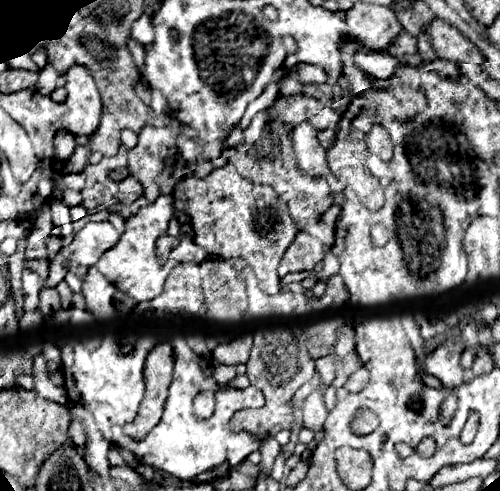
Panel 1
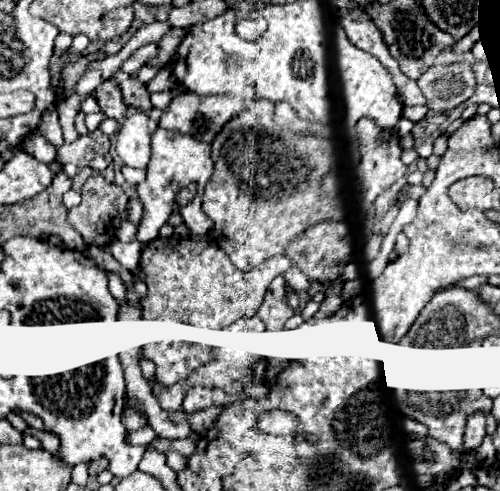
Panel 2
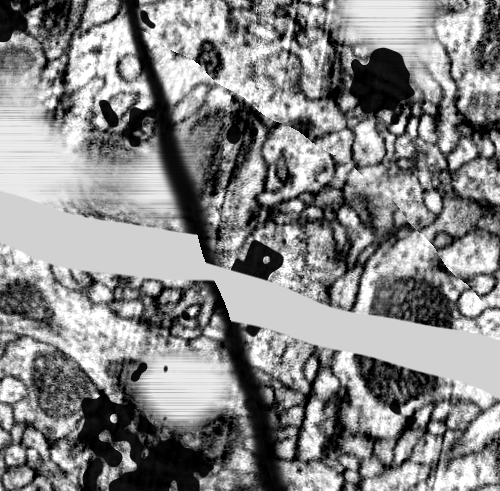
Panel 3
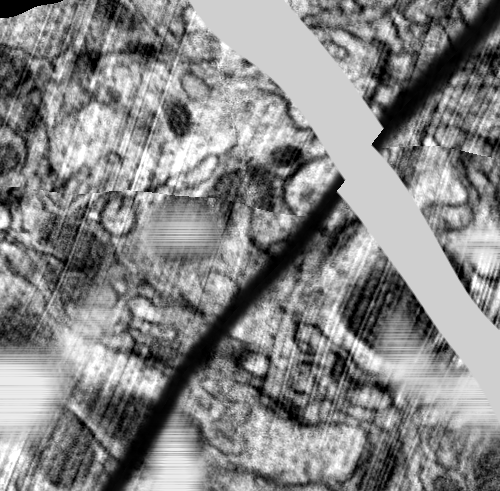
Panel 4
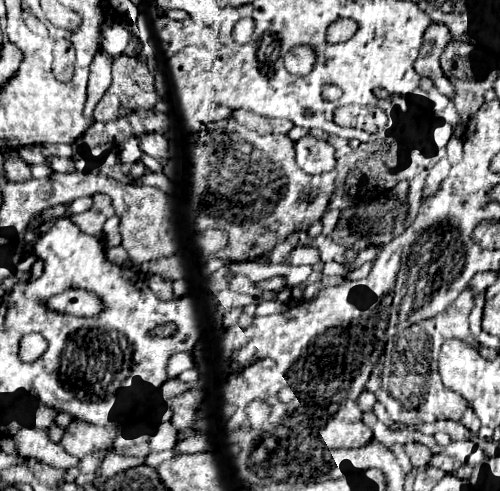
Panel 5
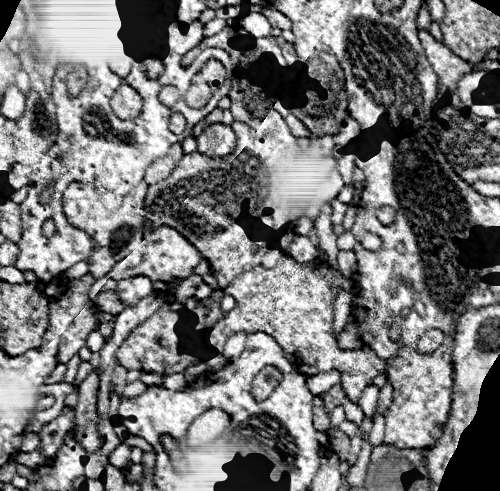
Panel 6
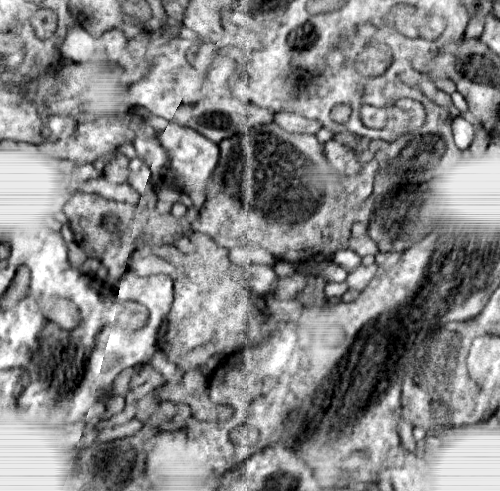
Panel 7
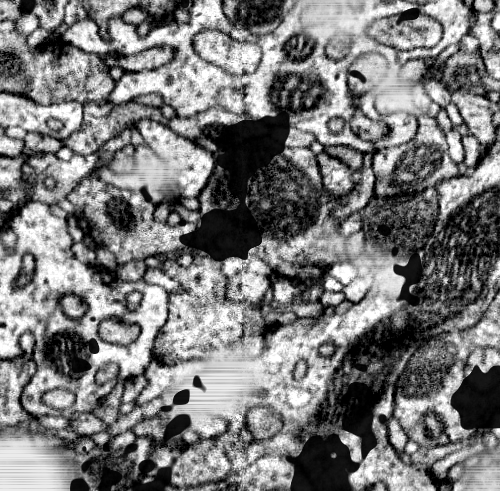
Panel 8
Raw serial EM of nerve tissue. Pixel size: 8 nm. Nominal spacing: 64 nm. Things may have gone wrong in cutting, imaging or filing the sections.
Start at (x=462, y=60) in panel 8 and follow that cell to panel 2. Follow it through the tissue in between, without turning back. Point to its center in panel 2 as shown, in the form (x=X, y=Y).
(x=449, y=85)

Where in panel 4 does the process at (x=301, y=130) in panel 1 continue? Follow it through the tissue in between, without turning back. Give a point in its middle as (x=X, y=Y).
(x=258, y=365)

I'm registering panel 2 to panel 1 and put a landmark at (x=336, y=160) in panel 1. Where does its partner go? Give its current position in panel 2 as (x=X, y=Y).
(x=230, y=412)

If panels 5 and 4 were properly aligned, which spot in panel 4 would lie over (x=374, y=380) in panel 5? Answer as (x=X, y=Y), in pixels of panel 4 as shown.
(x=99, y=453)

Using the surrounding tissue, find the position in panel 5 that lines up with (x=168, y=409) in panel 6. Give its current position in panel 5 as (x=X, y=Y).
(x=88, y=261)

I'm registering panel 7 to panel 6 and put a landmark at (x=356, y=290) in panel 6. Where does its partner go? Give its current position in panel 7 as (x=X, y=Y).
(x=254, y=345)

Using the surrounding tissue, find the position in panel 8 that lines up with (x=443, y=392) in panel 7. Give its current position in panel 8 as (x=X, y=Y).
(x=438, y=404)

